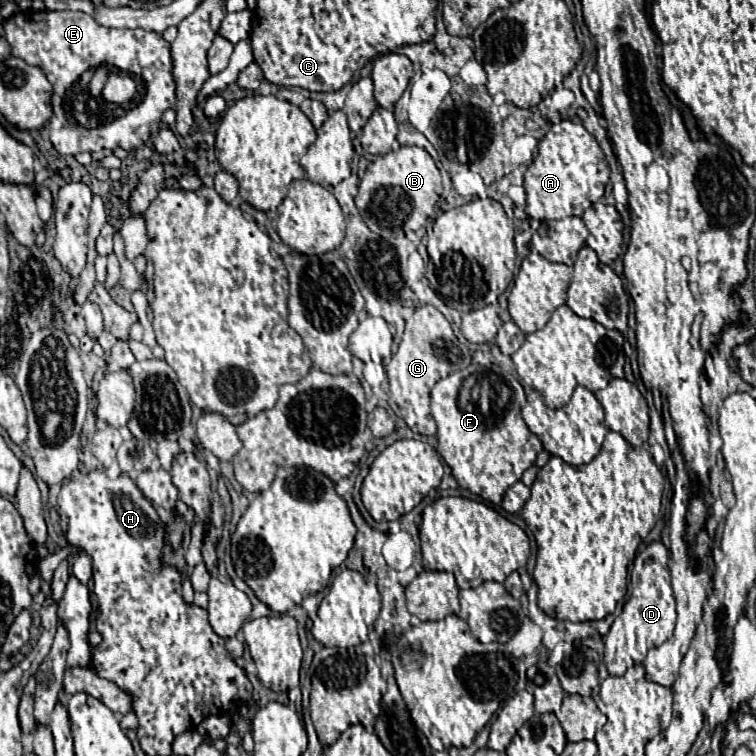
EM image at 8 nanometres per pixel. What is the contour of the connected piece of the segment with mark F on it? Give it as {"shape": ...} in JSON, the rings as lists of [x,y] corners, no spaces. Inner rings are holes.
{"shape":[[[480,365],[450,373],[430,393],[432,417],[438,425],[438,453],[462,489],[494,505],[502,503],[506,489],[520,481],[522,473],[534,465],[538,451],[542,451],[540,439],[526,427],[520,415],[518,395],[522,393],[522,385],[498,365],[492,367],[492,373]]]}

